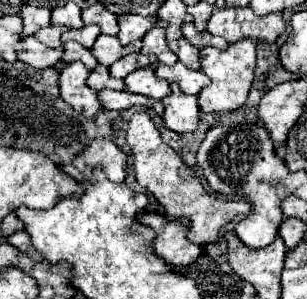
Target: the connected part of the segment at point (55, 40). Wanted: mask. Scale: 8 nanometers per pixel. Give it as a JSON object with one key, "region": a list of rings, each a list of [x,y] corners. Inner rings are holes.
{"region":[[[47,26],[47,28],[41,28],[39,32],[35,32],[35,38],[39,42],[43,42],[45,46],[61,46],[61,34],[67,32],[69,28],[67,26]]]}

